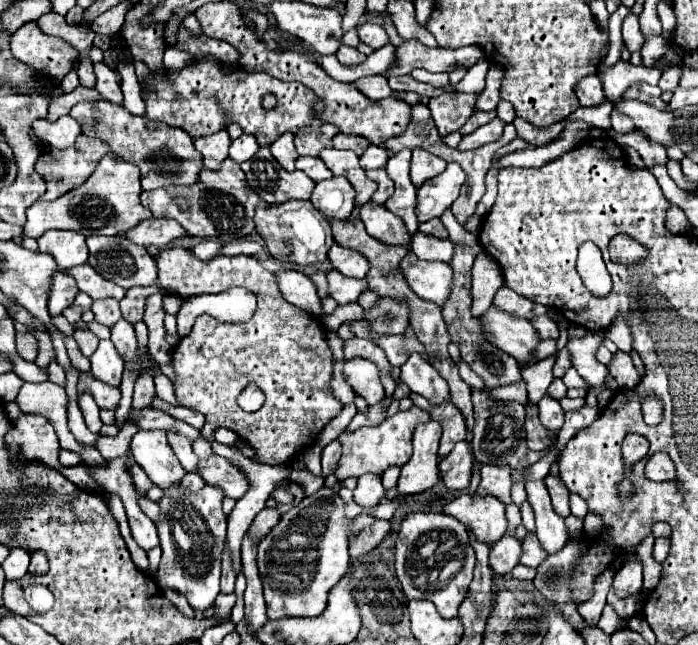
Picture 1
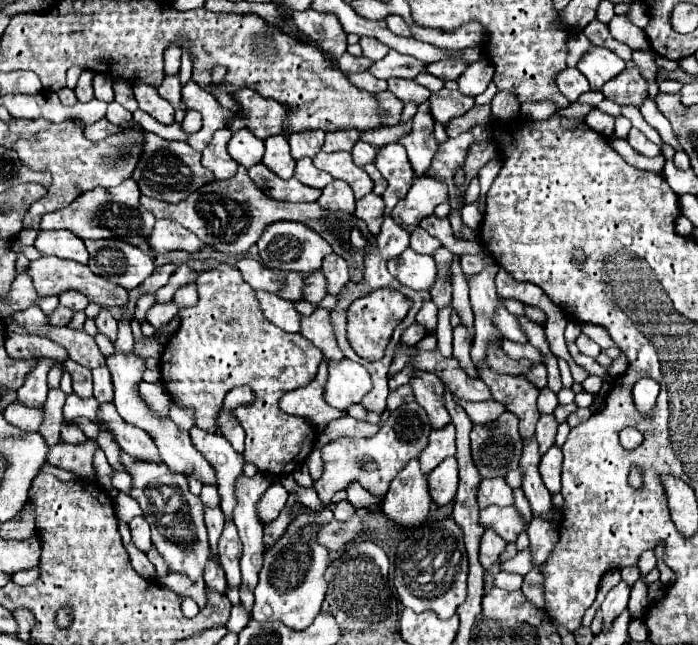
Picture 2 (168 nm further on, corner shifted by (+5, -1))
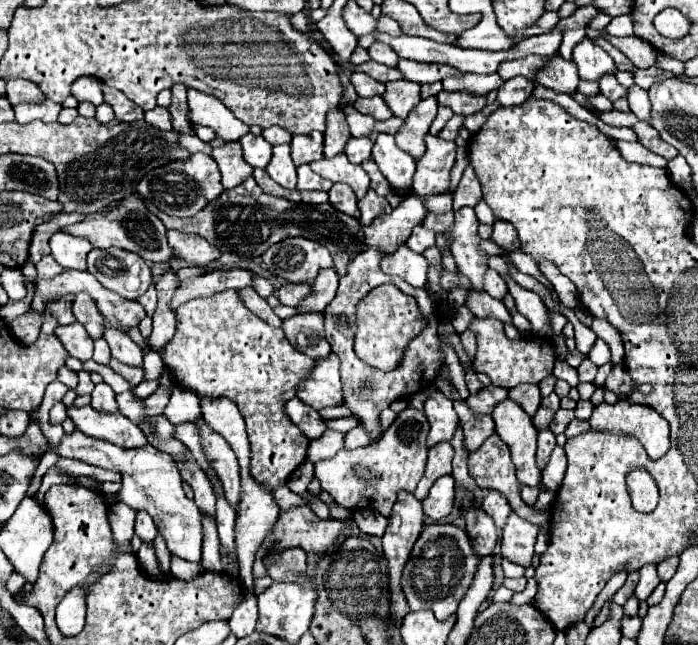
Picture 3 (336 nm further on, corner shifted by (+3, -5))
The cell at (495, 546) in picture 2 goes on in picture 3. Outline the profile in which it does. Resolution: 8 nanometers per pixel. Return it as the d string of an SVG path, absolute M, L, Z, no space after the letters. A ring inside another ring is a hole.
M468 510L466 512L466 532L472 540L472 548L476 550L480 558L494 554L494 548L498 544L498 530L492 518L488 518L488 514L484 514L482 510Z

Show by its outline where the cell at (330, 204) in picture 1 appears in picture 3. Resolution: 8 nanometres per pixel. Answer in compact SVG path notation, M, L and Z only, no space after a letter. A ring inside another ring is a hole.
M334 184L328 194L330 194L330 200L328 200L328 202L330 202L336 210L340 210L340 212L344 212L344 214L348 214L348 216L354 216L354 218L360 216L358 200L356 200L356 194L352 192L352 188L348 188L346 184Z

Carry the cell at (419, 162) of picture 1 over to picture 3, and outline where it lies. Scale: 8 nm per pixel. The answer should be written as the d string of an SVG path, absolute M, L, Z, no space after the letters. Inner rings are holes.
M434 96L422 100L420 106L416 106L412 114L408 114L404 126L396 134L398 148L408 152L414 160L420 160L424 156L424 138L428 134L432 120L436 118L436 110L438 110L438 102Z

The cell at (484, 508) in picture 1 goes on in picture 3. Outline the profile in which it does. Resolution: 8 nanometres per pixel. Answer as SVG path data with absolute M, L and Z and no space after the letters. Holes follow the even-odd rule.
M512 512L502 530L502 542L500 542L502 556L516 564L530 566L538 530L540 530L538 526L532 526L528 520L524 520L516 512Z

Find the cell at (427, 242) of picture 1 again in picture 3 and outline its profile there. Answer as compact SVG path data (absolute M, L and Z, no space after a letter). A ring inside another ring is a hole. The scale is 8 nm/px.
M416 226L410 234L410 238L406 240L406 246L412 248L414 252L422 254L426 248L436 246L436 234L432 230L426 230L424 226Z

